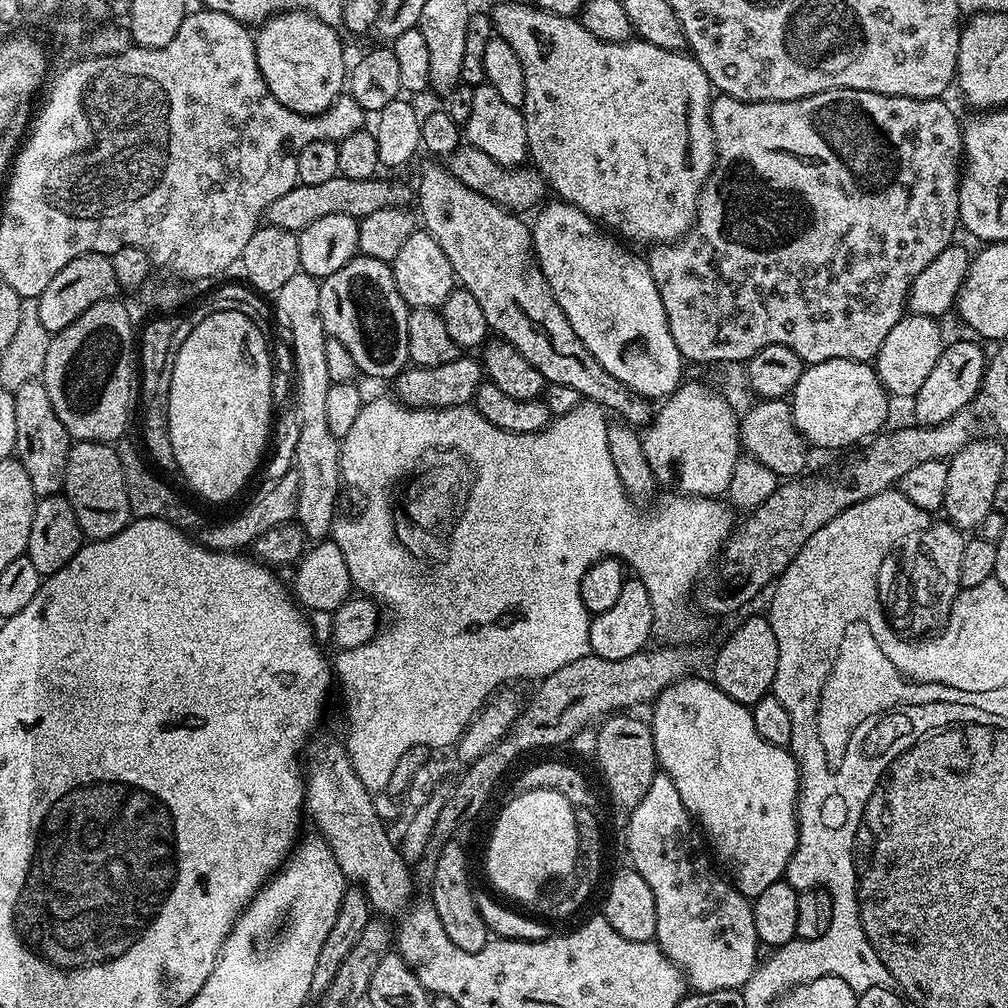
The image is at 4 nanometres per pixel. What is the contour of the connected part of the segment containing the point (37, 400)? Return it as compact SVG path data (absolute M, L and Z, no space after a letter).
M43 379L23 383L12 392L12 397L14 419L18 421L15 459L20 461L22 470L26 470L27 476L30 477L30 486L34 486L37 497L61 495L66 478L70 437L58 414L54 414L54 402L50 402L50 394L46 394Z

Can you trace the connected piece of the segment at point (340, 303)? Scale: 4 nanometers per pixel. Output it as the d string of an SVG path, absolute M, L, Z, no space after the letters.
M357 254L342 270L320 280L318 306L325 333L350 350L363 375L391 381L409 367L406 322L410 309L398 294L389 261Z

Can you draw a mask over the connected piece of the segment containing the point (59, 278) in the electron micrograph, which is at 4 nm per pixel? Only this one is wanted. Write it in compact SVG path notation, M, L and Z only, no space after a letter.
M87 252L86 255L74 258L69 264L62 266L62 270L54 274L50 286L46 286L46 290L42 290L38 298L38 315L46 330L55 334L70 326L70 322L74 322L86 310L90 310L90 306L113 299L120 291L120 284L114 278L111 259L98 252Z

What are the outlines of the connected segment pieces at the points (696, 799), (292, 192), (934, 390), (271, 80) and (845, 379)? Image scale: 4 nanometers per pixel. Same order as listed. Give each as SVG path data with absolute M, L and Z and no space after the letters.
M685 678L671 684L666 691L657 696L651 705L652 716L650 723L652 726L652 741L656 751L657 765L664 771L667 776L678 786L678 794L682 797L682 802L686 806L688 813L692 815L693 821L702 829L715 859L728 867L727 875L730 877L736 889L749 898L755 898L762 894L762 890L767 890L769 886L774 886L774 882L785 879L788 863L794 854L798 844L798 830L796 829L796 802L800 799L800 773L802 771L801 761L792 755L788 748L779 748L770 742L766 742L754 730L754 718L752 717L749 705L740 704L730 694L726 694L711 679L696 680L697 678Z
M339 175L330 178L330 182L318 182L318 186L297 183L295 188L286 190L278 202L266 209L266 220L273 228L281 228L287 232L299 233L310 222L318 222L318 218L326 218L326 214L346 214L363 218L366 214L374 214L374 210L383 208L402 208L413 203L414 192L404 184L391 184L388 180L373 178L346 178Z
M956 340L945 343L938 362L934 362L934 370L926 377L926 382L918 389L914 397L916 416L921 425L941 424L946 418L954 418L963 408L967 408L976 393L980 391L980 383L984 381L986 356L975 344L977 341Z
M277 12L276 15L265 20L259 25L258 31L255 33L256 42L256 61L258 62L258 70L262 70L262 78L264 85L270 90L270 94L274 94L274 98L278 98L278 102L282 102L282 106L286 106L290 110L294 110L303 116L317 116L320 112L325 112L346 88L346 64L344 68L344 44L340 41L341 33L337 29L332 28L326 22L322 22L316 16L311 16L309 12Z
M834 358L807 365L790 397L792 417L798 430L804 435L809 445L816 447L817 444L820 448L848 448L859 440L867 441L875 437L885 427L883 424L888 416L888 400L890 401L890 393L884 388L873 365L863 360L846 358Z

